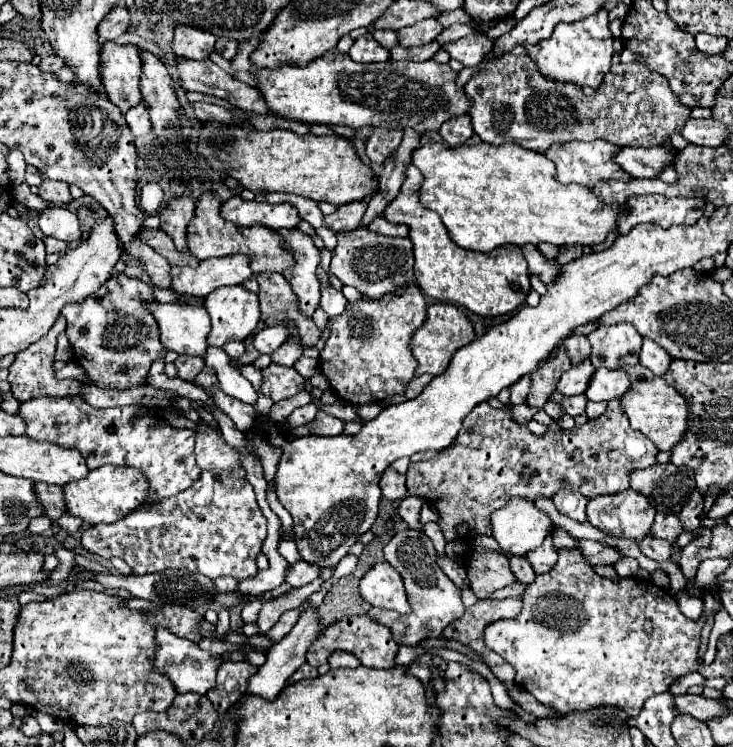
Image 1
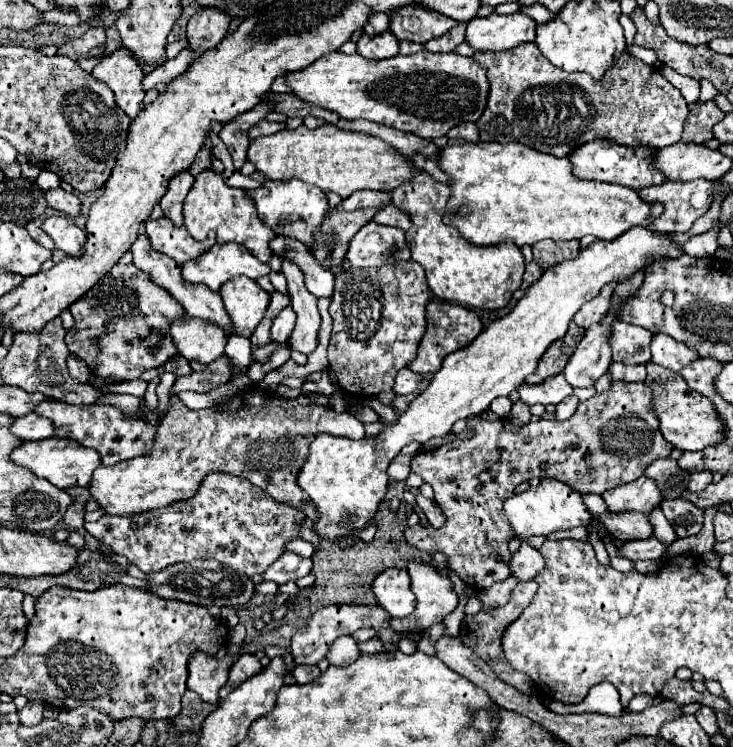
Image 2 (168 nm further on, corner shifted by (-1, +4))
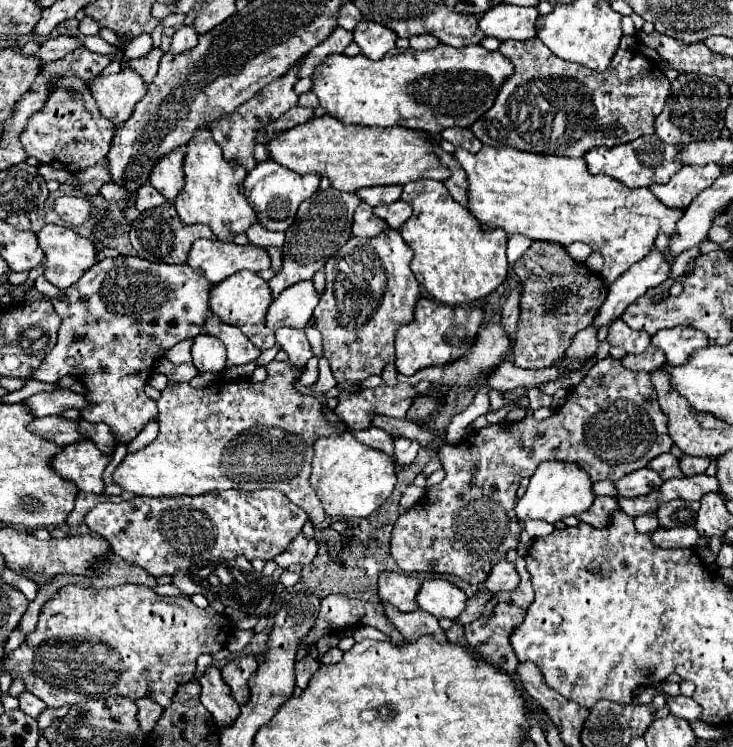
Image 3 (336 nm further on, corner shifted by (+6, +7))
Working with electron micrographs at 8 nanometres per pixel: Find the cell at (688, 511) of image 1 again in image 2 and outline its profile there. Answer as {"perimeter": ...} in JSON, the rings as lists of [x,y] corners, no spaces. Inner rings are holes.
{"perimeter":[[[701,471],[701,473],[693,473],[691,475],[691,479],[689,479],[689,485],[687,485],[687,489],[691,491],[691,493],[701,493],[709,483],[711,483],[711,473],[709,471]]]}

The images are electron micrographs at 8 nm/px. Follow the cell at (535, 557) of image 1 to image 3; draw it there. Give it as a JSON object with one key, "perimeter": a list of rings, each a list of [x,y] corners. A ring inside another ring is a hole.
{"perimeter":[[[502,560],[492,568],[490,576],[484,580],[484,588],[492,594],[508,592],[508,590],[514,590],[518,582],[520,582],[520,576],[516,572],[516,566],[508,560]]]}

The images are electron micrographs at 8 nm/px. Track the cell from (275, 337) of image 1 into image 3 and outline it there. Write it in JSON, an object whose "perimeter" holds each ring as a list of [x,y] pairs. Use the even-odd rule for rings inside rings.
{"perimeter":[[[312,280],[298,282],[296,286],[290,286],[280,296],[274,298],[266,316],[266,326],[270,330],[278,330],[282,326],[292,326],[302,330],[312,318],[318,300],[320,294],[316,292]]]}

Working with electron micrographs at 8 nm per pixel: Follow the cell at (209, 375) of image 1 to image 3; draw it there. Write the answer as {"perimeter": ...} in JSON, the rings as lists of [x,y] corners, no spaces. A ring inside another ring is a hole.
{"perimeter":[[[182,340],[178,342],[174,348],[168,350],[166,358],[172,360],[174,364],[182,364],[182,362],[190,362],[190,348],[192,348],[192,340]]]}

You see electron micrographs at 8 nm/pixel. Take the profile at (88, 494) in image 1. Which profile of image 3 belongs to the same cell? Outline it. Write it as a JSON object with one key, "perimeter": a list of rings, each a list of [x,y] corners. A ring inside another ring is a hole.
{"perimeter":[[[272,362],[266,366],[266,382],[236,380],[236,382],[216,382],[206,388],[192,388],[190,384],[166,386],[158,400],[160,408],[160,434],[144,450],[128,454],[122,464],[114,470],[114,482],[138,496],[198,496],[214,490],[236,488],[242,492],[256,492],[262,488],[272,488],[288,496],[290,502],[308,512],[314,524],[320,524],[326,518],[322,502],[310,486],[310,462],[312,446],[316,438],[328,434],[340,434],[346,430],[344,424],[334,426],[322,416],[322,404],[312,398],[296,392],[292,382],[296,372],[288,362]]]}

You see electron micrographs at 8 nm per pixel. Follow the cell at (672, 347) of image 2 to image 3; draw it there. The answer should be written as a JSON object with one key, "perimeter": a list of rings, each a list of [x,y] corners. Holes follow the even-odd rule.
{"perimeter":[[[678,326],[670,330],[660,330],[652,338],[652,344],[666,352],[666,360],[672,366],[680,366],[690,358],[694,350],[708,346],[708,336],[696,328]]]}

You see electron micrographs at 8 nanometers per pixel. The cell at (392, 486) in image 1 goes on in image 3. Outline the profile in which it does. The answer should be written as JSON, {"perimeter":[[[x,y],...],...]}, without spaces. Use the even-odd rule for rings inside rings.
{"perimeter":[[[396,438],[396,448],[394,448],[394,452],[396,452],[396,460],[400,462],[400,464],[412,464],[414,462],[414,458],[416,458],[416,454],[418,454],[418,450],[420,450],[420,444],[416,442],[416,440],[408,440],[408,438]]]}

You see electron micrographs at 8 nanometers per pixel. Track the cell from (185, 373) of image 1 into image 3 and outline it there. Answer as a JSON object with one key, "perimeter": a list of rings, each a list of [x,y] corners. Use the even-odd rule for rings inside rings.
{"perimeter":[[[166,358],[158,360],[154,372],[166,374],[170,382],[190,382],[198,374],[198,370],[194,368],[194,364],[172,364]]]}

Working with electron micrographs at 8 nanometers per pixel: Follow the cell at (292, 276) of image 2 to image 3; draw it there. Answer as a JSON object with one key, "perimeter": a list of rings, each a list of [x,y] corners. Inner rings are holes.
{"perimeter":[[[280,328],[276,330],[276,342],[282,344],[282,350],[288,354],[288,362],[296,368],[302,370],[306,368],[308,360],[314,356],[308,344],[308,338],[304,330],[296,328]]]}

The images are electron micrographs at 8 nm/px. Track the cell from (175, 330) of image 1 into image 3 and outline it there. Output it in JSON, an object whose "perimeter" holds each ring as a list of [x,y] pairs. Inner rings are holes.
{"perimeter":[[[206,332],[198,334],[192,346],[192,364],[198,368],[198,372],[220,374],[226,368],[224,344]]]}

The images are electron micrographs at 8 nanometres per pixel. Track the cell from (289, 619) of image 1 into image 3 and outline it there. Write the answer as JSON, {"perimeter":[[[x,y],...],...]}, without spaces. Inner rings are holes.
{"perimeter":[[[210,666],[204,676],[198,680],[198,684],[202,686],[202,704],[204,708],[214,716],[214,722],[218,724],[218,728],[230,726],[238,714],[240,714],[240,706],[238,702],[232,698],[226,682],[220,676],[220,670]]]}

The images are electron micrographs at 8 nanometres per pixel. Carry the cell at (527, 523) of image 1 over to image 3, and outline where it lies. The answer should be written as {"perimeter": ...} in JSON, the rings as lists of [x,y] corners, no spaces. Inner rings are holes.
{"perimeter":[[[548,460],[542,462],[534,472],[534,476],[530,478],[526,494],[516,504],[516,516],[518,520],[536,518],[536,520],[546,520],[550,524],[556,524],[564,516],[574,516],[578,512],[588,510],[592,502],[594,502],[594,490],[586,470],[580,470],[580,466],[574,462]]]}

